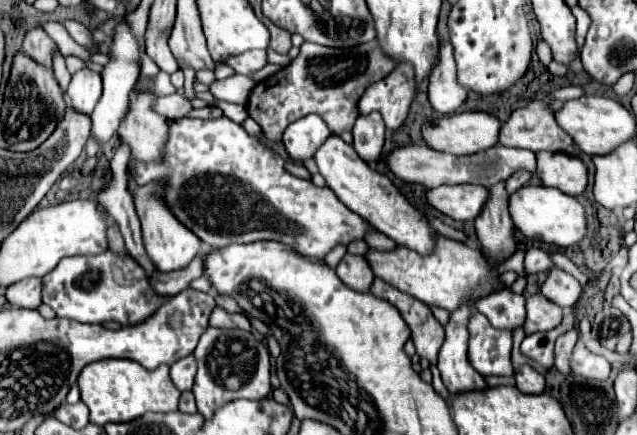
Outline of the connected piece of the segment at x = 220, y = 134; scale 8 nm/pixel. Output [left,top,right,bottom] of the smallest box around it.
[133,117,371,259]

